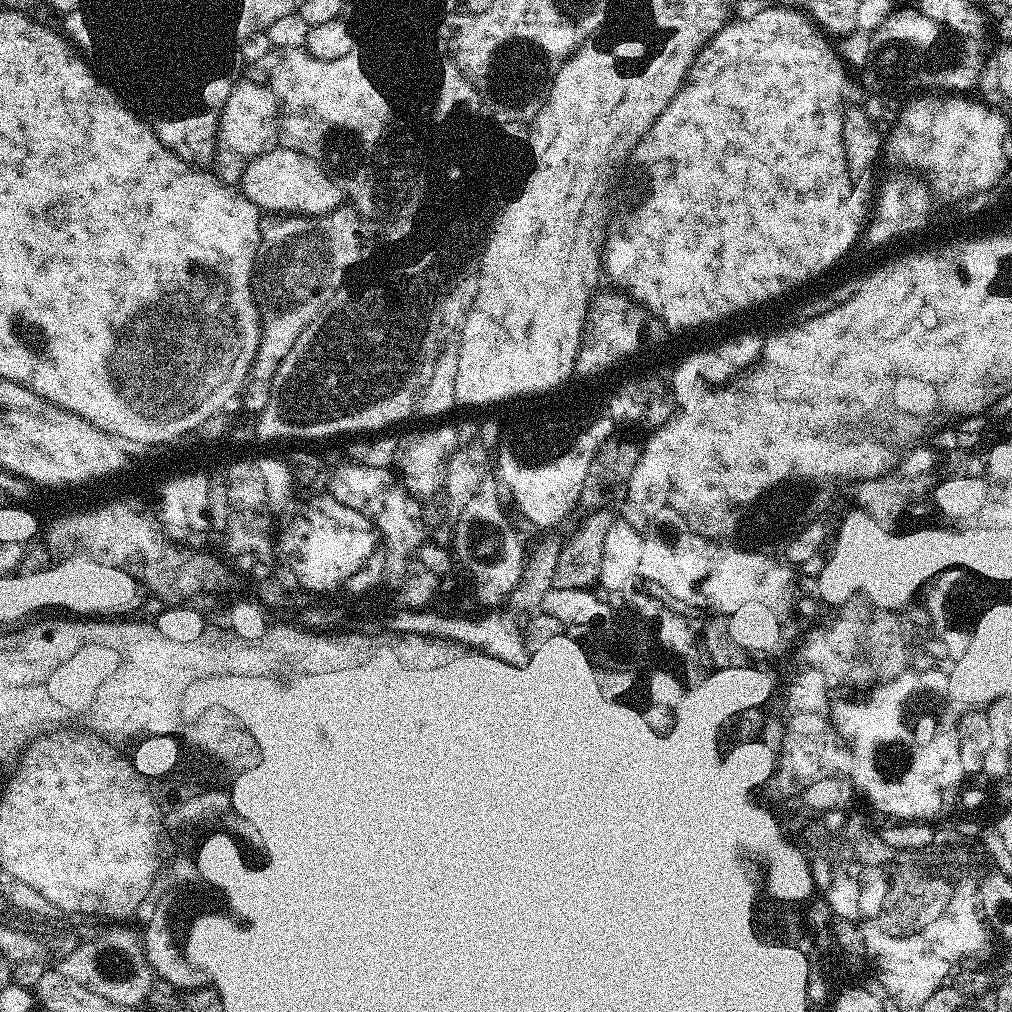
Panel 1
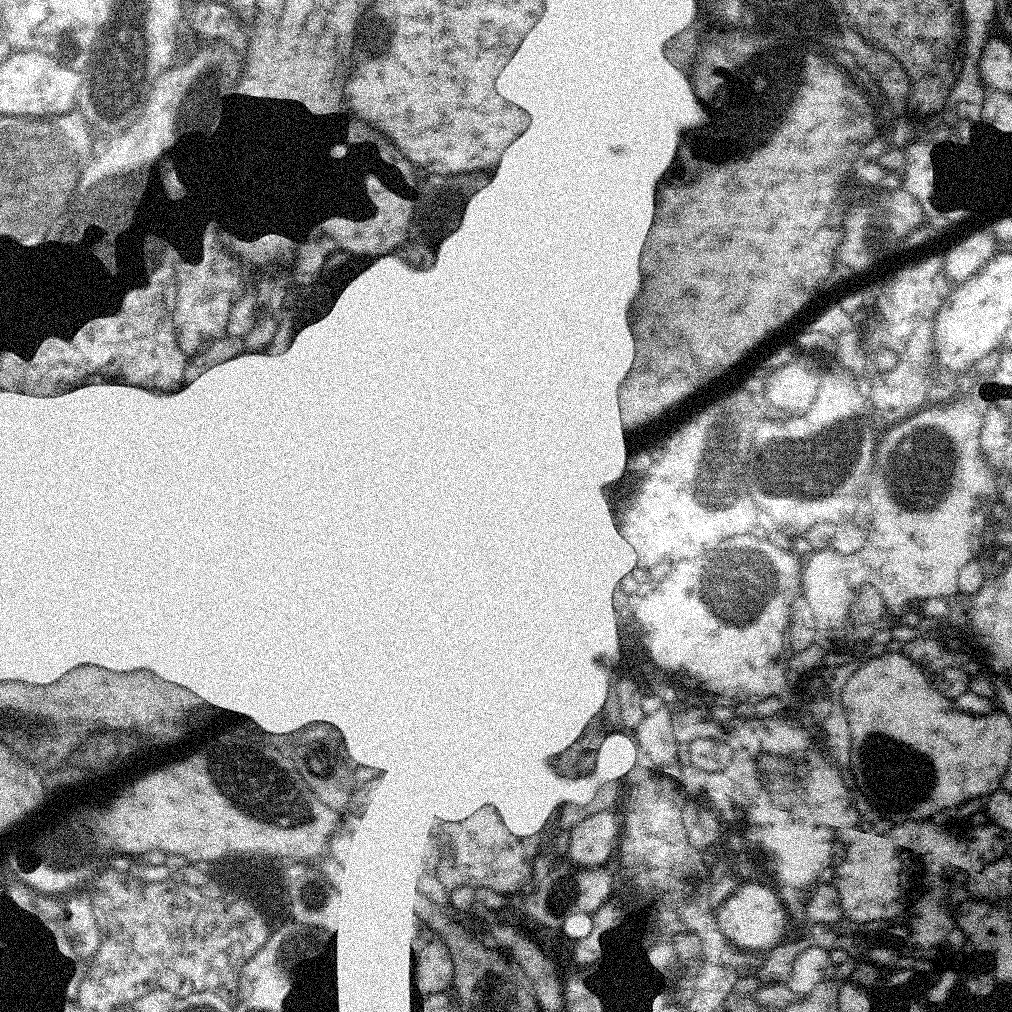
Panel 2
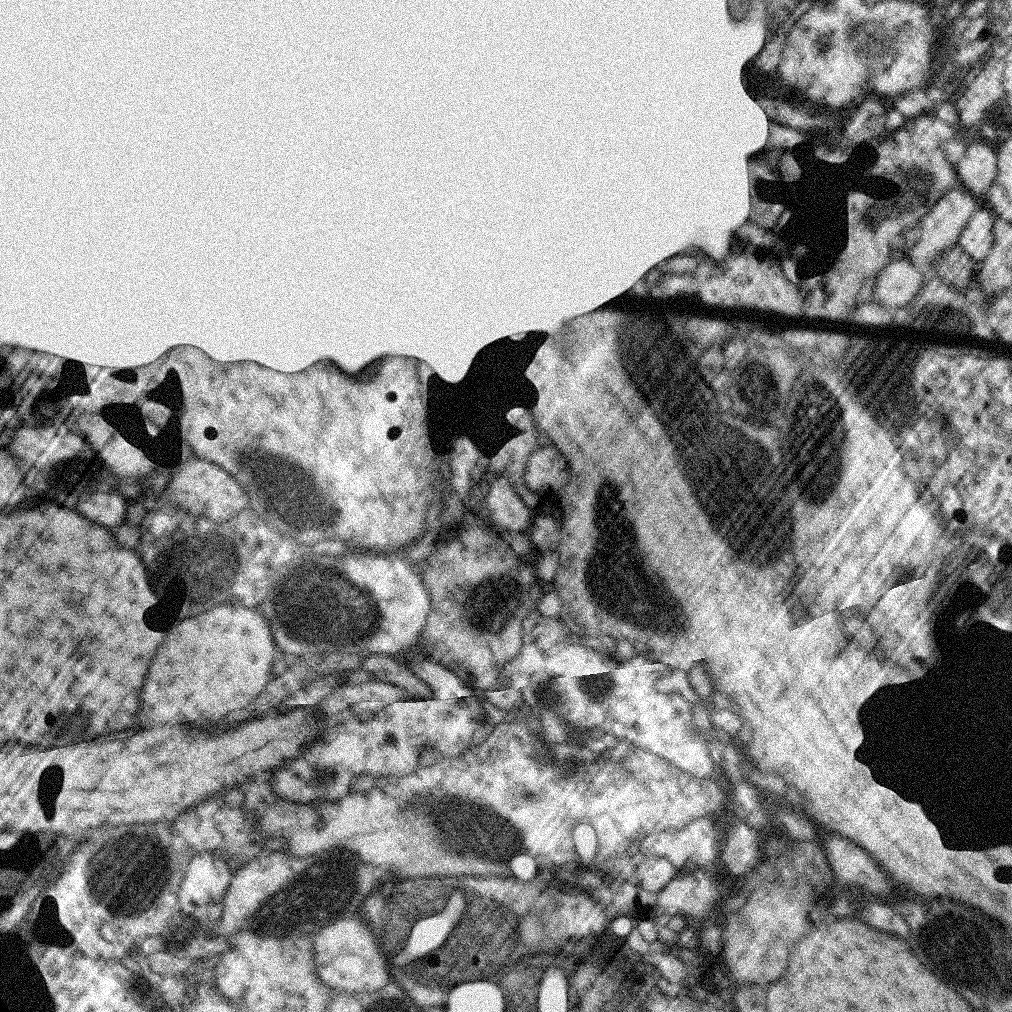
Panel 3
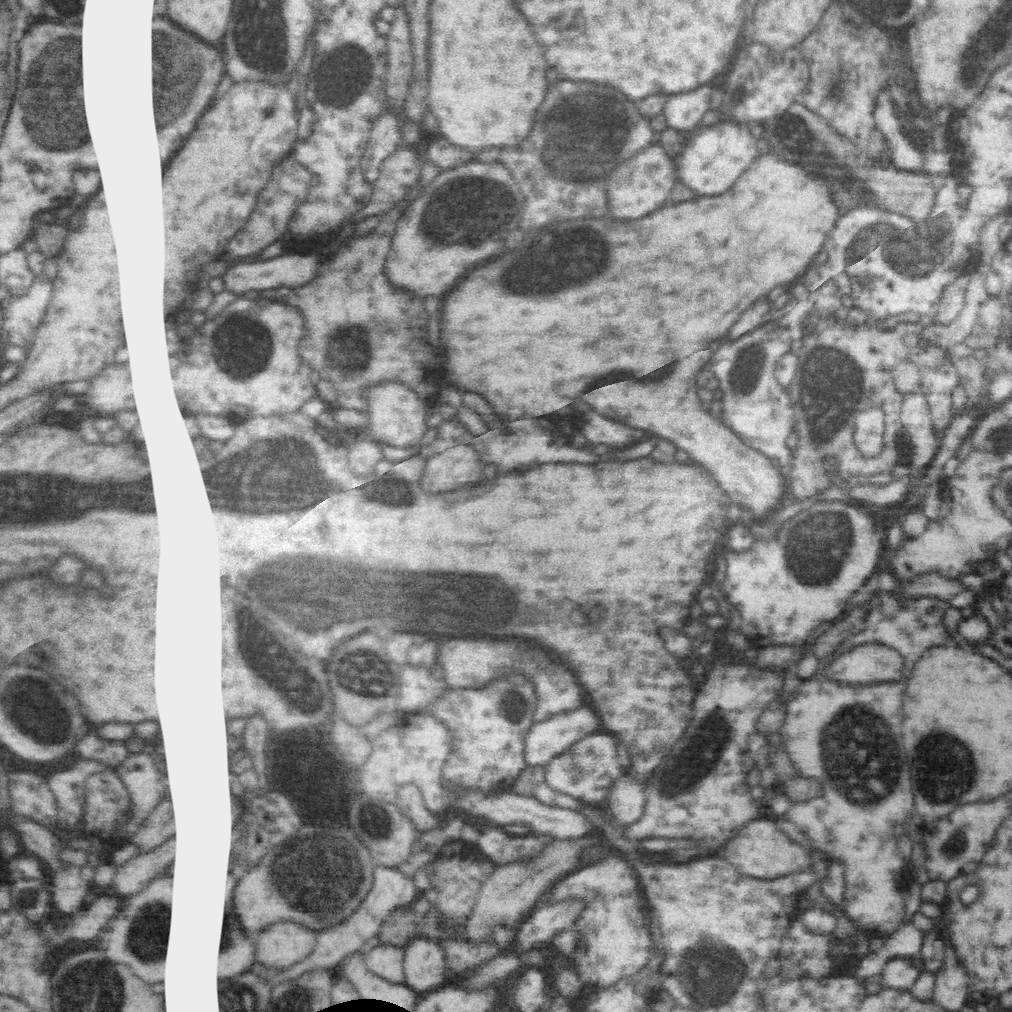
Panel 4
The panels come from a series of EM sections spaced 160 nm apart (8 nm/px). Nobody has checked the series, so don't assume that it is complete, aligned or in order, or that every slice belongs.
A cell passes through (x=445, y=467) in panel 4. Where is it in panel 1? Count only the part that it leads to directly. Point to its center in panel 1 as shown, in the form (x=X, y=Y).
(x=543, y=635)

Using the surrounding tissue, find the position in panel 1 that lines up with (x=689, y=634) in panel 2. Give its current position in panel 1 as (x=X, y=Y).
(x=871, y=757)

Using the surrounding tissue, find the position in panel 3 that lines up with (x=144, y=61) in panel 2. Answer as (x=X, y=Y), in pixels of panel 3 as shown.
(x=268, y=890)

